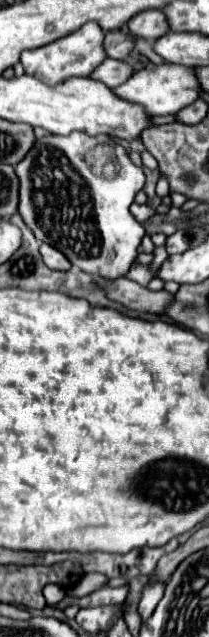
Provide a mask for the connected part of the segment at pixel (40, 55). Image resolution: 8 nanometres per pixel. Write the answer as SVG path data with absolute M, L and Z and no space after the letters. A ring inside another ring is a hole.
M86 22L82 28L78 28L76 32L58 38L46 46L40 46L36 50L24 50L20 62L24 64L26 74L34 74L36 78L42 78L46 84L54 86L56 82L66 80L68 76L88 76L104 58L104 50L102 50L102 38L104 38L104 30L96 24L96 22Z

